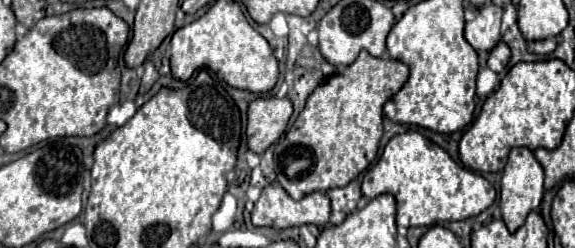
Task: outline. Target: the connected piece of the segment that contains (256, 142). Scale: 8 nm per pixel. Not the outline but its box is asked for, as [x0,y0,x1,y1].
[247,97,293,155]

